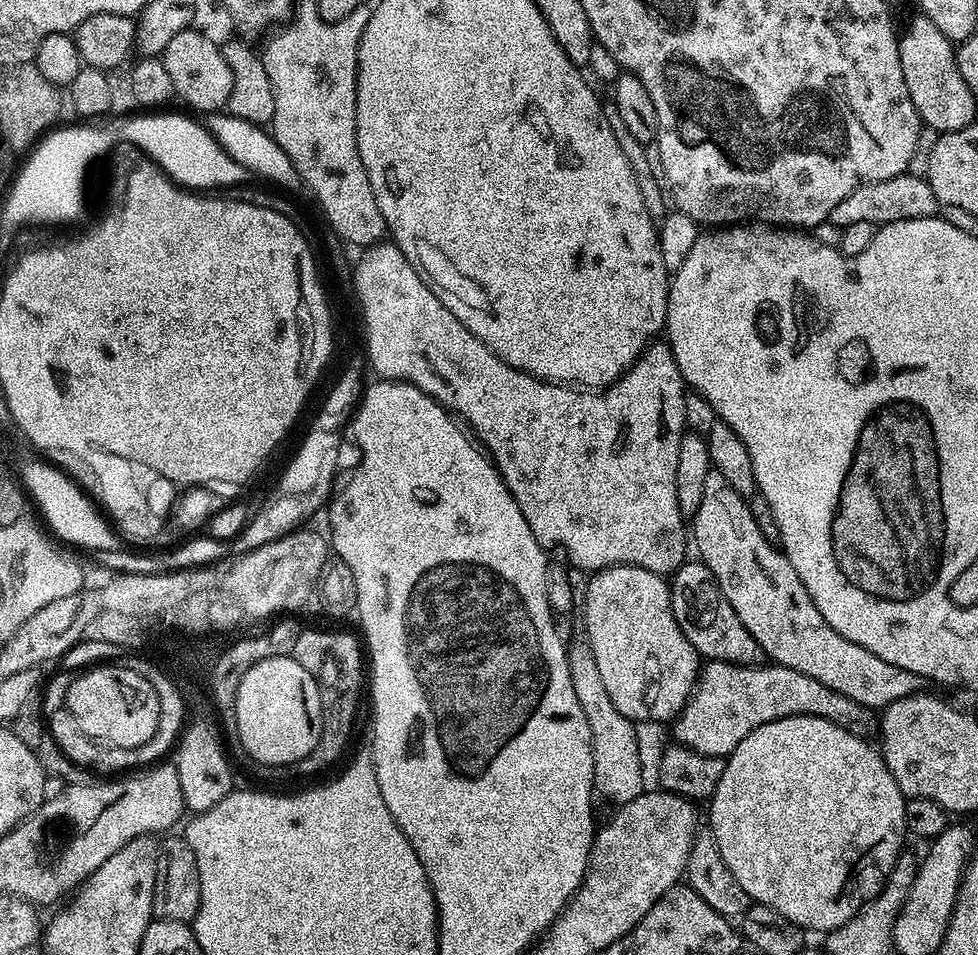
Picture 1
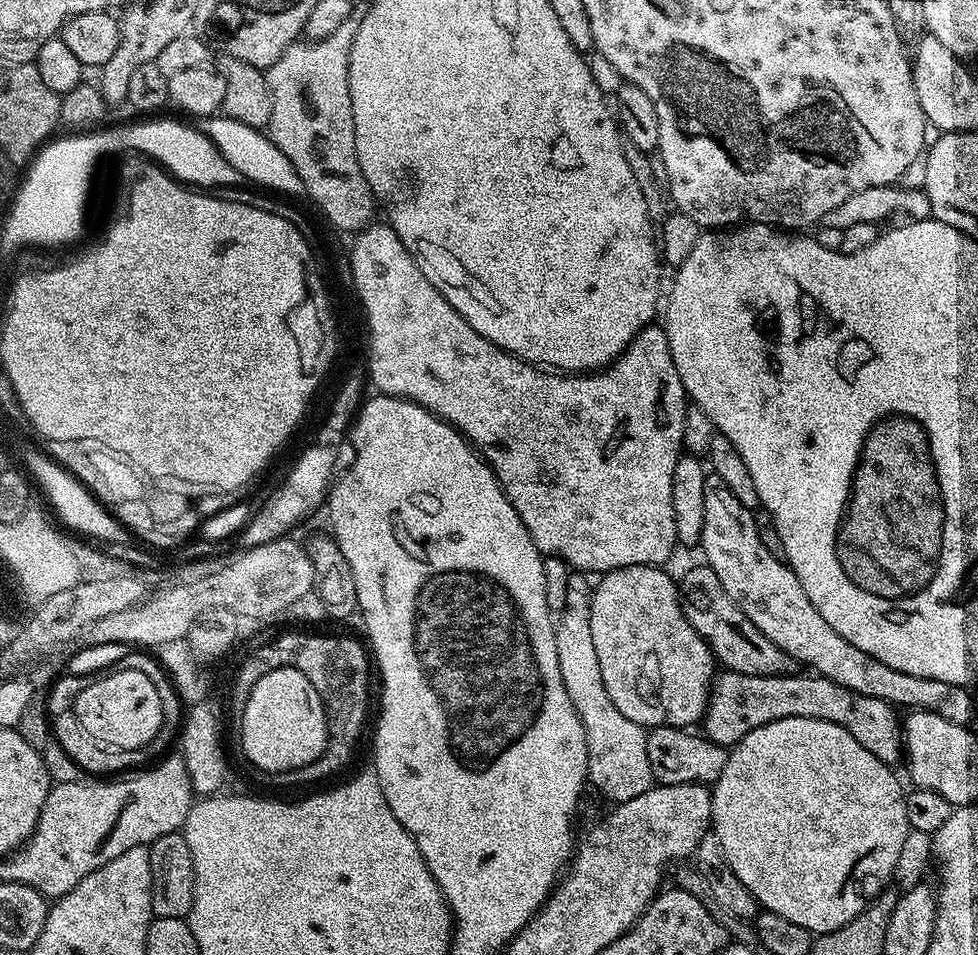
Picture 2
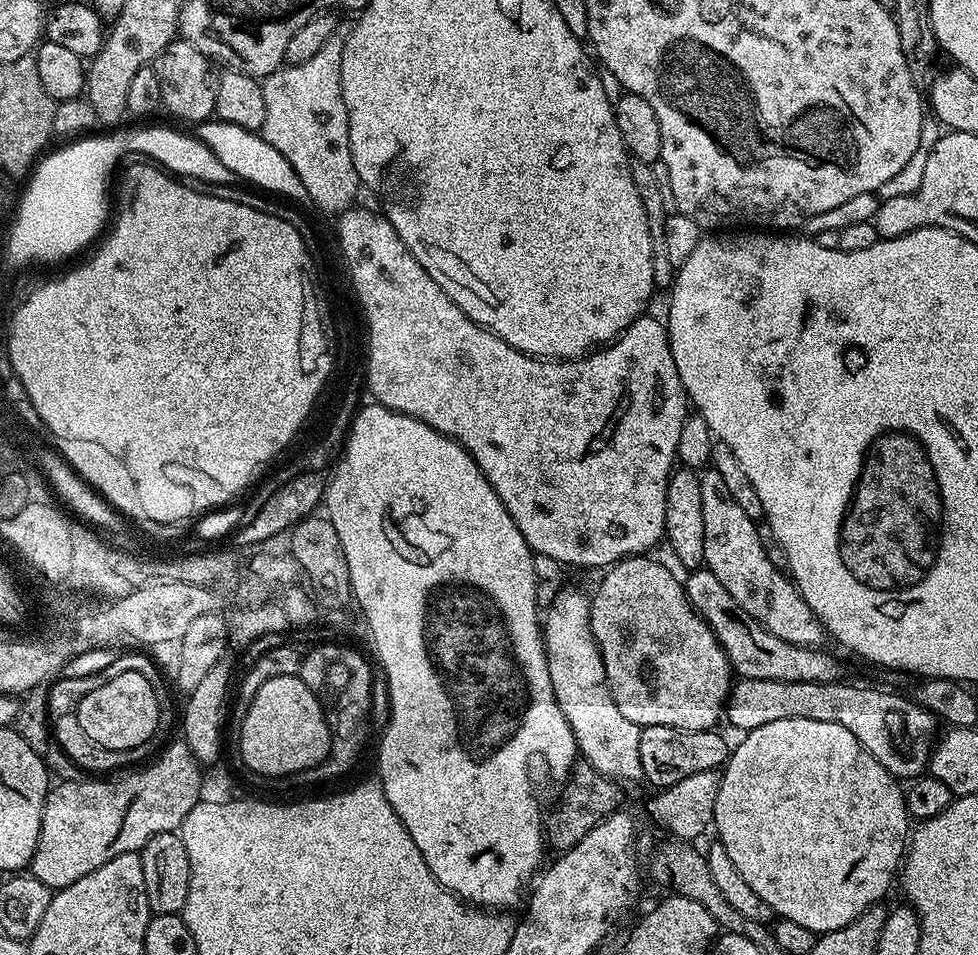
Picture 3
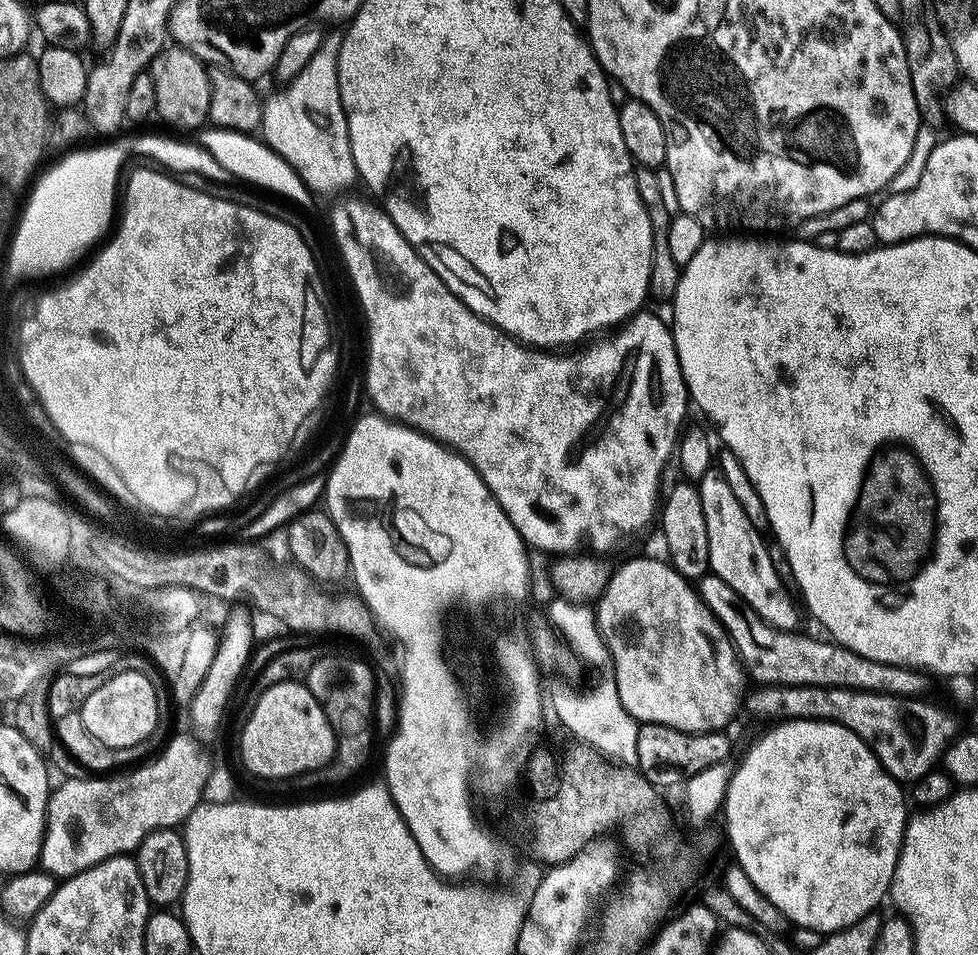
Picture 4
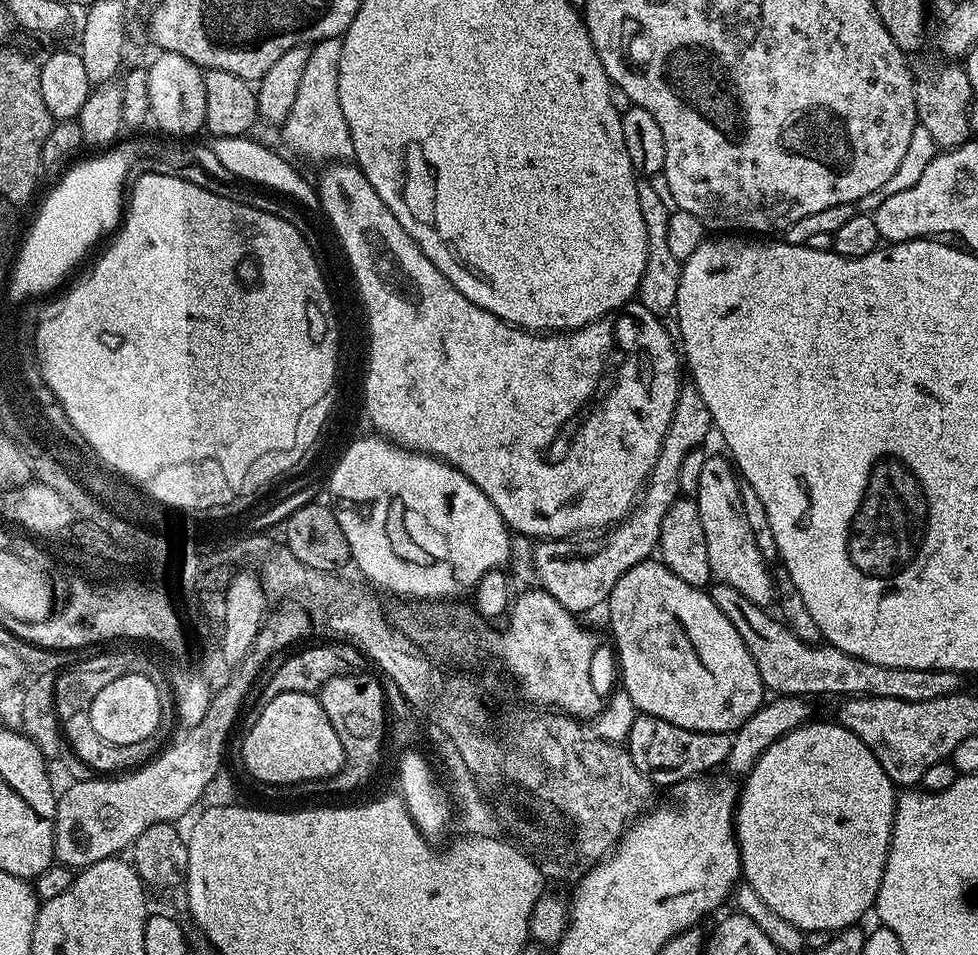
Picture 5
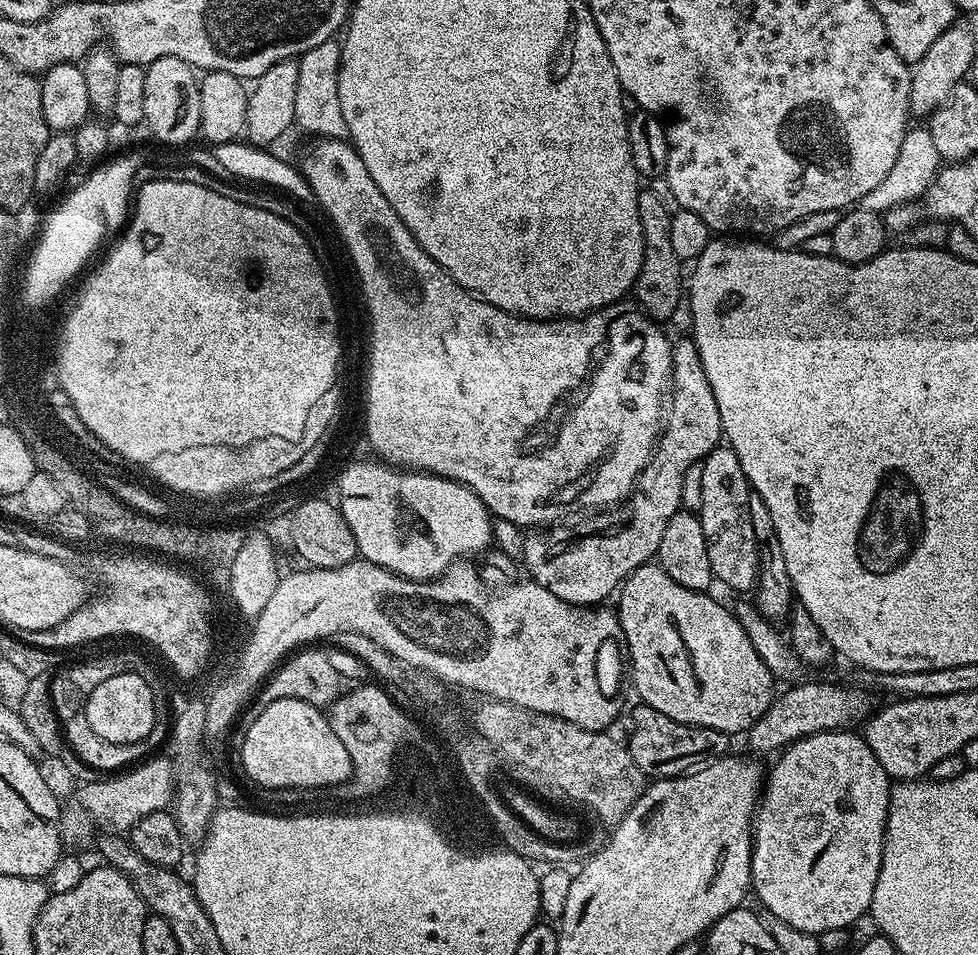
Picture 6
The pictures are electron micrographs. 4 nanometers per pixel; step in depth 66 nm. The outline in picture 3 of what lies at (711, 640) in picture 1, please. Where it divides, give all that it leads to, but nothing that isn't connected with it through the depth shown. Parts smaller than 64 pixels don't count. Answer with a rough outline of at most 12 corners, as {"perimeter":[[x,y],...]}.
{"perimeter":[[707,570],[683,581],[745,680],[837,682],[823,647],[786,642]]}

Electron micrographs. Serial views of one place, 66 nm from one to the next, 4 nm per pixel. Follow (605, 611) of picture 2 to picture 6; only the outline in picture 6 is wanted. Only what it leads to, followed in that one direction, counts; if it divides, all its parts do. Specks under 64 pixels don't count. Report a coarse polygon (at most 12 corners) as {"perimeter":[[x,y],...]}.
{"perimeter":[[656,562],[614,611],[643,703],[747,733],[774,677],[731,607]]}

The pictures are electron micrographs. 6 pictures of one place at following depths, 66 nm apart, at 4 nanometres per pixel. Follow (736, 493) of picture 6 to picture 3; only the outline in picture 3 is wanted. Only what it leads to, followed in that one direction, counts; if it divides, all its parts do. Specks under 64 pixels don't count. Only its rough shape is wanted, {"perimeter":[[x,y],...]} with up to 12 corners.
{"perimeter":[[722,474],[700,476],[704,564],[770,634],[807,648],[824,625],[766,558]]}

